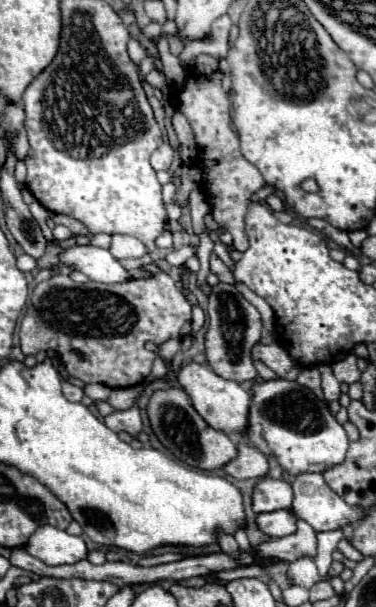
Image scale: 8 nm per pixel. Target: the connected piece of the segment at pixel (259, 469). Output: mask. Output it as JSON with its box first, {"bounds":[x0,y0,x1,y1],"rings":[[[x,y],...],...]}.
{"bounds":[224,442,268,480],"rings":[[[240,442],[238,456],[232,462],[228,462],[224,470],[236,480],[262,478],[268,474],[268,458],[262,452],[258,452],[256,448],[248,446],[246,442]]]}

